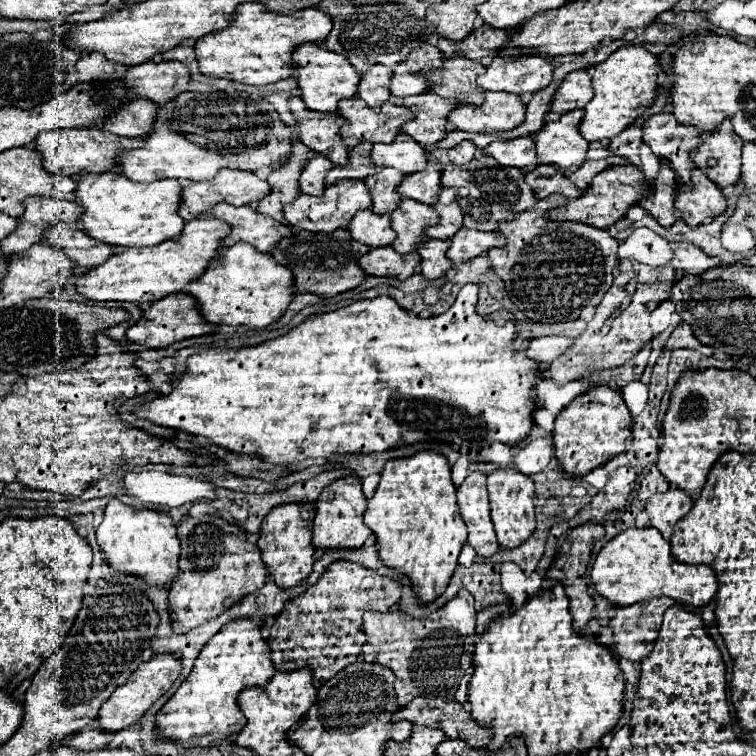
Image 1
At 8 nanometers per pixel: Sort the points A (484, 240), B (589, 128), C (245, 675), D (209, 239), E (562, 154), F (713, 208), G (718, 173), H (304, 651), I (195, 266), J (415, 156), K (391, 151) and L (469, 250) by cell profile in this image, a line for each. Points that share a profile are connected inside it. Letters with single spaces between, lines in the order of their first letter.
A L
B
C
D I
E
F
G
H
J K

